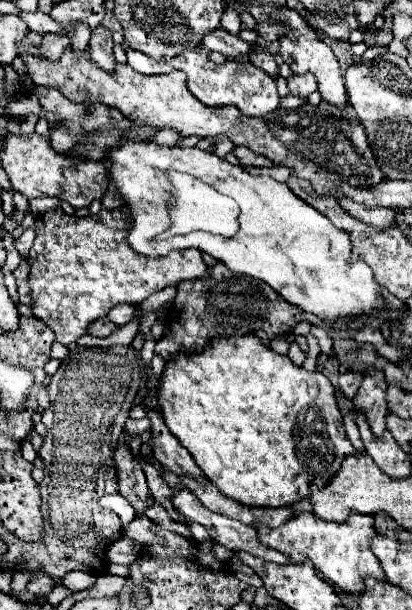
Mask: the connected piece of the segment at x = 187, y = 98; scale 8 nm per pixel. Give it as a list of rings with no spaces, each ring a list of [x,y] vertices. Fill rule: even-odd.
[[[28,33],[20,43],[20,57],[26,61],[28,75],[36,85],[58,89],[66,99],[74,103],[96,105],[104,103],[108,107],[116,107],[122,111],[130,121],[140,125],[164,129],[174,129],[180,137],[214,137],[226,135],[234,145],[244,145],[258,155],[268,157],[276,165],[284,165],[294,169],[296,175],[308,179],[320,195],[332,195],[340,201],[340,207],[348,211],[354,219],[374,227],[374,229],[390,229],[396,225],[396,211],[390,209],[366,209],[344,197],[340,183],[348,183],[350,187],[374,187],[386,179],[380,165],[376,163],[372,149],[368,145],[366,131],[358,117],[352,113],[336,111],[334,107],[320,107],[320,105],[302,105],[302,115],[298,111],[278,109],[270,117],[260,119],[246,119],[240,115],[236,107],[204,107],[188,89],[186,75],[182,71],[172,71],[168,75],[142,75],[128,65],[116,65],[116,71],[108,75],[98,67],[88,63],[88,49],[76,57],[70,49],[58,61],[42,61],[38,55],[28,55],[28,47],[40,47],[42,35]]]

